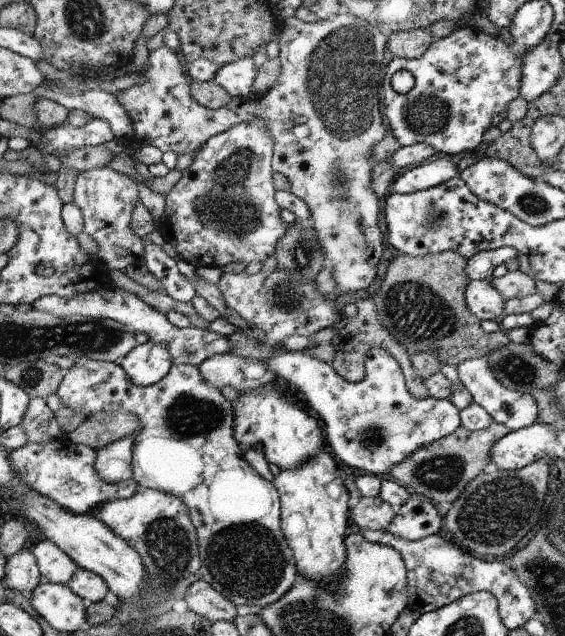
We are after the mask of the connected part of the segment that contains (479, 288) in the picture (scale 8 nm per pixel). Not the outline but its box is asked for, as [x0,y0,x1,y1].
[465,280,507,321]

